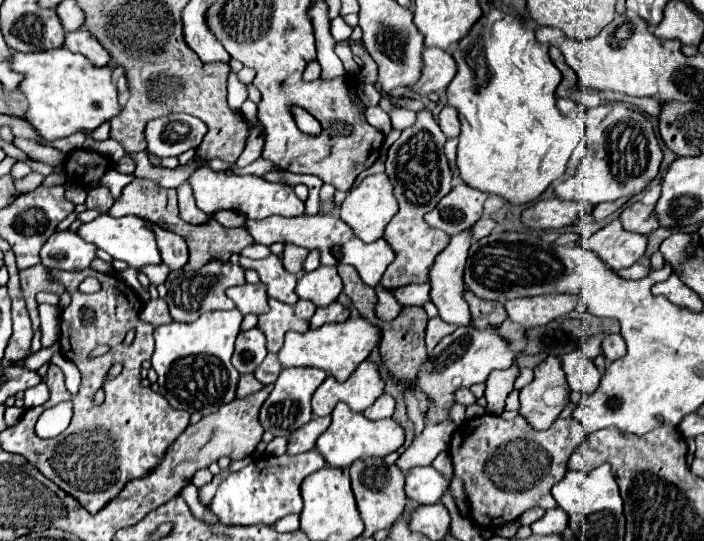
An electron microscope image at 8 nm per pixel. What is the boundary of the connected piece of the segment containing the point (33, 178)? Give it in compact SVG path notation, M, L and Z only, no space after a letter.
M30 172L28 176L24 176L24 178L15 180L14 185L16 190L18 190L20 194L24 194L24 192L30 192L30 190L38 188L38 186L42 184L42 180L44 180L44 176L42 176L42 174L36 174L36 172Z

